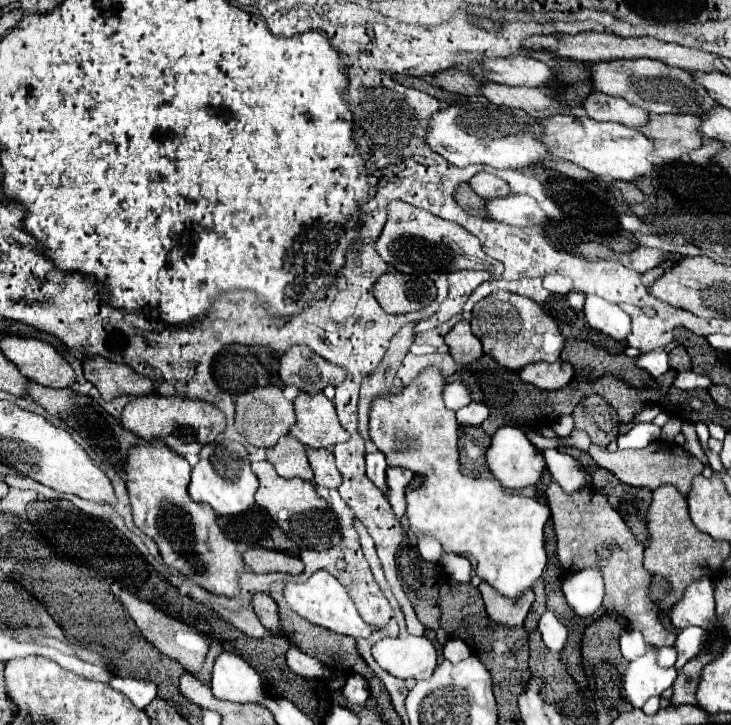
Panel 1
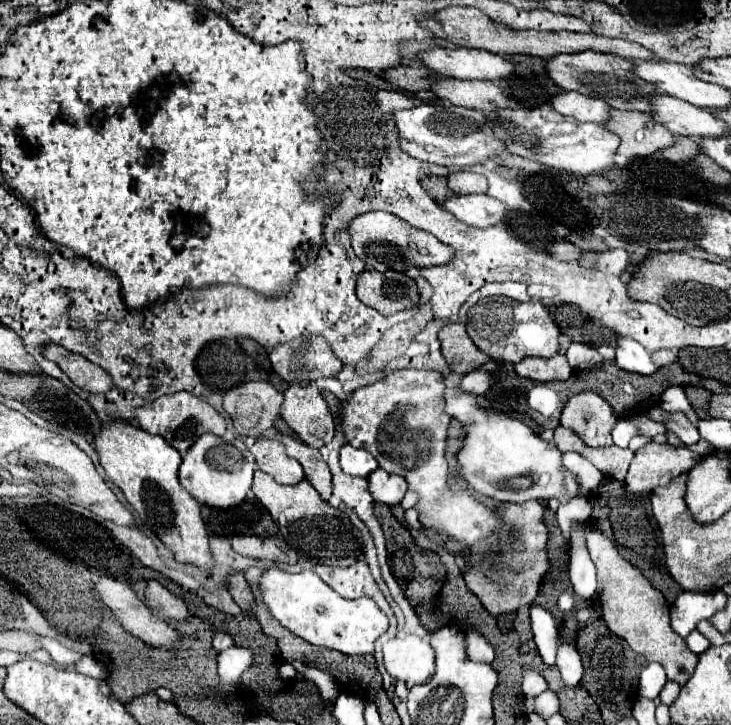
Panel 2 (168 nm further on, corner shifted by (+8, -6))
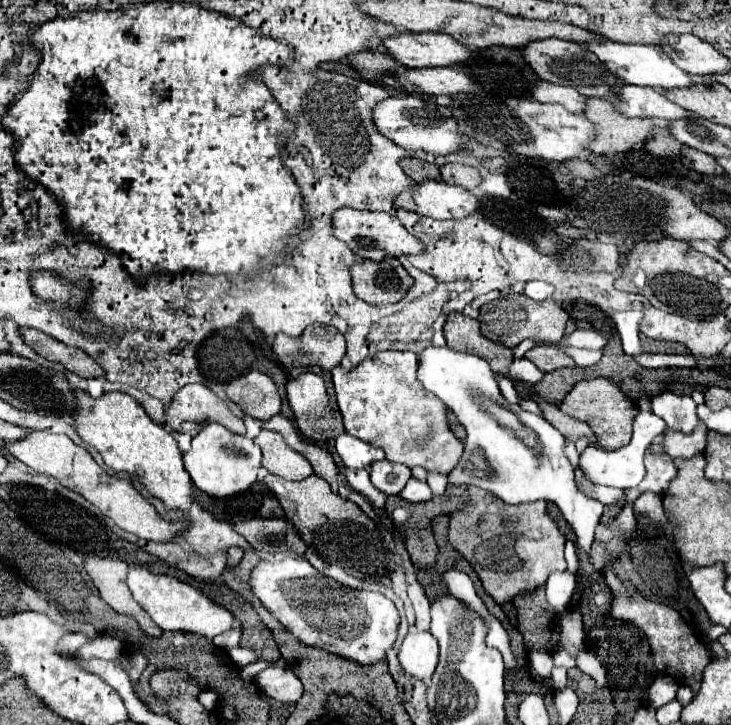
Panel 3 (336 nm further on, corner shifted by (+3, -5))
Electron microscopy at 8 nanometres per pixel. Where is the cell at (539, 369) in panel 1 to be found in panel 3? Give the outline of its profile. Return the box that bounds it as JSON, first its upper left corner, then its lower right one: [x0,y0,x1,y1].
[525,346,575,372]

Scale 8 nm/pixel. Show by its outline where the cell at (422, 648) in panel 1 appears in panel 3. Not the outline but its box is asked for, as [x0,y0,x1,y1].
[399,630,439,680]

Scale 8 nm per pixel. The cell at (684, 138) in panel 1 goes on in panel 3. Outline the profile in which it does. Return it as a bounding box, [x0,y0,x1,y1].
[583,98,655,154]

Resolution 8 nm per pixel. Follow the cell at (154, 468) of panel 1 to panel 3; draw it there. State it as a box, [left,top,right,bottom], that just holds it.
[73,388,193,510]

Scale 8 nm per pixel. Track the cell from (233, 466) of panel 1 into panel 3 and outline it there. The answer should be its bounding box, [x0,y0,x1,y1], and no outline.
[183,424,261,498]

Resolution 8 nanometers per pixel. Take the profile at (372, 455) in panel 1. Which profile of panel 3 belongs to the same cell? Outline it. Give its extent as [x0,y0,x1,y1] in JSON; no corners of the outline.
[335,432,385,470]

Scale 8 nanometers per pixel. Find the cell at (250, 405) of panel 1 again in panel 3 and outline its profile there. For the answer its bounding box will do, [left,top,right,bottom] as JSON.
[225,370,281,420]

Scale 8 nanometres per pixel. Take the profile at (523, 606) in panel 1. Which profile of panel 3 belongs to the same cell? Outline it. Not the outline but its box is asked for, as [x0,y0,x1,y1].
[447,486,567,604]

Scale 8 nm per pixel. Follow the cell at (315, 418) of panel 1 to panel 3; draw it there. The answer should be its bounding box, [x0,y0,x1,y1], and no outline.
[287,372,343,442]

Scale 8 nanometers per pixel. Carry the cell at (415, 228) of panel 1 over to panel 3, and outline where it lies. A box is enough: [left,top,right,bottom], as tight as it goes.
[333,208,423,260]

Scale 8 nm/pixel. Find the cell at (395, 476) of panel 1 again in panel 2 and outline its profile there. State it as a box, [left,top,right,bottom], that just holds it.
[368,469,406,507]

